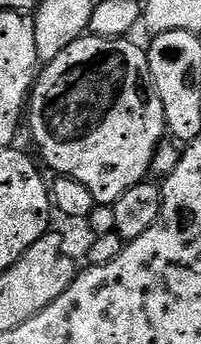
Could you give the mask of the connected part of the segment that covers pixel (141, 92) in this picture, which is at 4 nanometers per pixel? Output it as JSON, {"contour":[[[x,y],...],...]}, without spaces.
{"contour":[[[85,34],[80,39],[71,42],[70,46],[66,46],[57,56],[51,57],[39,69],[36,82],[32,85],[30,103],[26,108],[26,124],[27,127],[28,124],[32,127],[32,136],[36,139],[37,146],[40,147],[41,157],[39,156],[39,159],[45,165],[48,163],[53,168],[53,173],[69,176],[78,182],[82,182],[82,186],[86,186],[86,190],[90,190],[90,194],[94,194],[97,205],[113,205],[118,198],[122,198],[122,194],[126,194],[126,190],[130,190],[130,186],[145,183],[152,172],[154,154],[158,150],[158,146],[165,143],[166,140],[162,102],[157,98],[156,89],[153,88],[152,81],[148,75],[148,53],[143,47],[139,48],[138,45],[131,44],[130,40],[128,38],[112,39],[110,37]]]}

